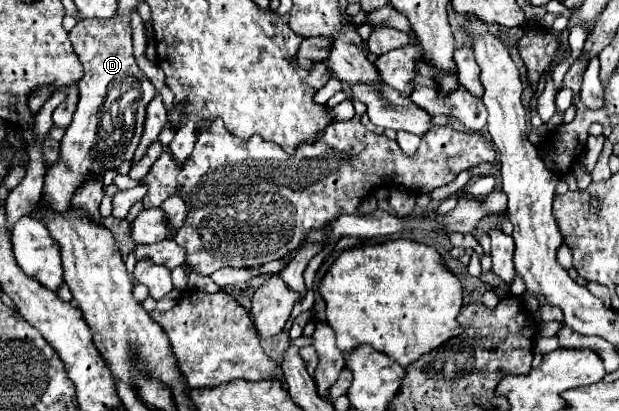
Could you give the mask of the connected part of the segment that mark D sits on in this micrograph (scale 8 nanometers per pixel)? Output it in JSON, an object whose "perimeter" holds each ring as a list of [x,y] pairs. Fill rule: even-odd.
{"perimeter":[[[118,17],[96,21],[96,19],[80,19],[76,27],[70,31],[70,41],[74,45],[74,53],[78,55],[84,75],[78,81],[80,99],[74,113],[72,123],[68,125],[62,141],[60,141],[60,155],[56,163],[46,167],[44,175],[44,189],[42,189],[42,205],[54,213],[66,213],[72,205],[72,197],[80,185],[84,185],[90,177],[102,177],[104,171],[118,169],[124,161],[132,161],[134,151],[140,143],[144,121],[146,121],[146,107],[158,93],[156,87],[148,81],[148,77],[138,69],[134,53],[132,53],[132,27],[130,21],[120,21]]]}

